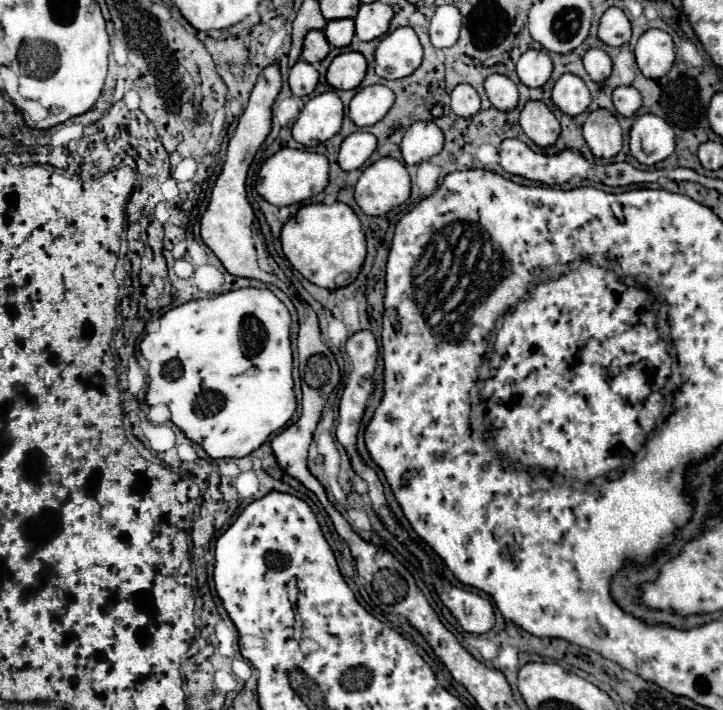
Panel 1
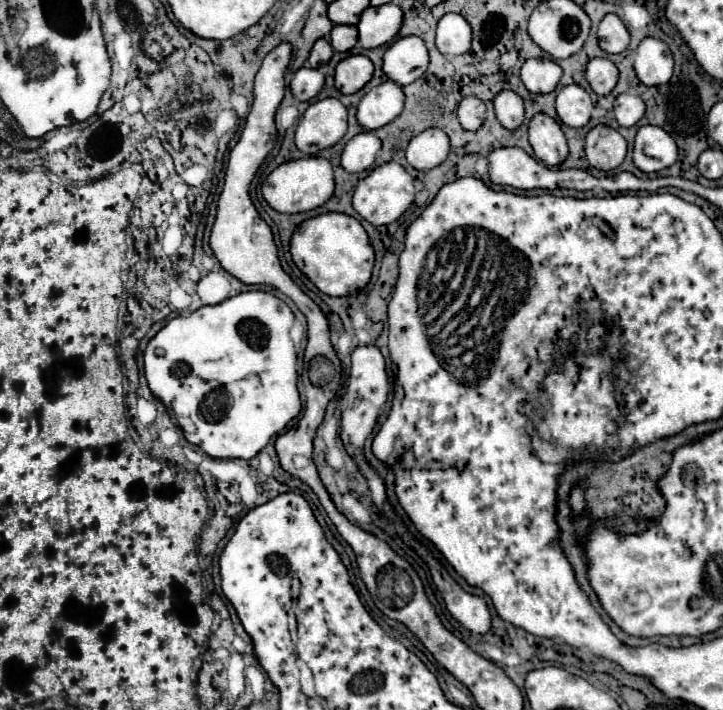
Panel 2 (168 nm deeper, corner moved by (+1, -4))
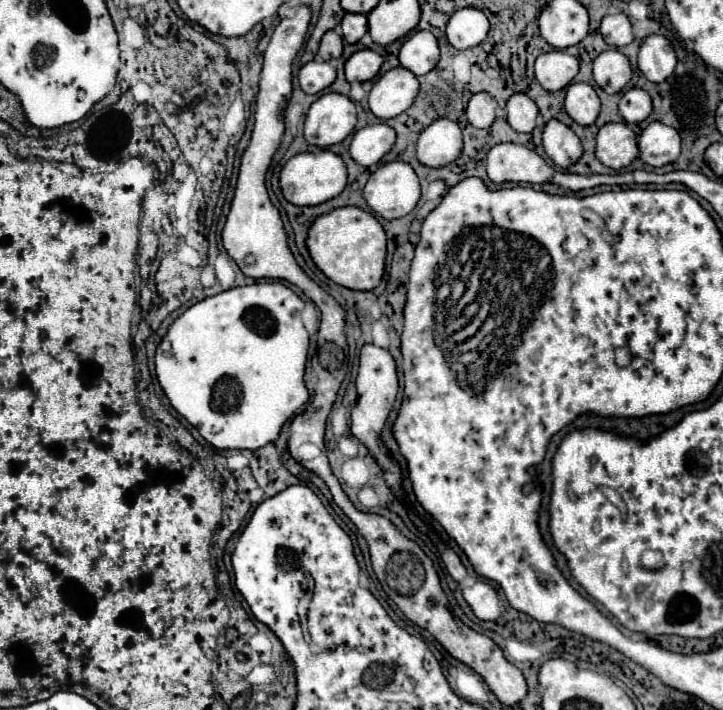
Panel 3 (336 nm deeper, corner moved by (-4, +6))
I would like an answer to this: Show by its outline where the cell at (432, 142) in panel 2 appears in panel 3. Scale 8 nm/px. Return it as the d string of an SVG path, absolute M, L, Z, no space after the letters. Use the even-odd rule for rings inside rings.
M450 119L434 121L416 143L418 161L426 167L444 167L462 155L462 131Z

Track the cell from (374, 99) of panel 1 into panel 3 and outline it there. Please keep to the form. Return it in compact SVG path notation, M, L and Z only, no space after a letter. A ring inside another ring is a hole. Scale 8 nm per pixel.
M394 67L374 83L368 105L376 117L392 119L404 113L414 103L418 89L418 77L412 71L404 67Z

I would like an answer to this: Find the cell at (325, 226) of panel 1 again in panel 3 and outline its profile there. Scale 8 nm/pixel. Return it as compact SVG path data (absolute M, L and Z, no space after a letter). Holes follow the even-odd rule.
M340 207L328 215L320 215L308 231L306 245L316 267L334 283L348 289L356 289L356 291L372 291L374 287L380 285L384 267L386 267L386 233L372 213L366 213L358 207Z

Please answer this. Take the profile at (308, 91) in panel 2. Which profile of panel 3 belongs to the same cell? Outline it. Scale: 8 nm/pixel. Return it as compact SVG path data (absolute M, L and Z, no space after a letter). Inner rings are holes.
M310 61L300 69L300 87L302 91L314 95L328 89L336 79L336 69L326 61Z

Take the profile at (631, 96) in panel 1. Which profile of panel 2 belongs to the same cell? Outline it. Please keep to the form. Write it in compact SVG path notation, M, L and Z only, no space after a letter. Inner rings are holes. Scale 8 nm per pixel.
M621 93L615 99L613 113L615 113L615 119L621 127L631 127L643 117L645 103L637 93Z

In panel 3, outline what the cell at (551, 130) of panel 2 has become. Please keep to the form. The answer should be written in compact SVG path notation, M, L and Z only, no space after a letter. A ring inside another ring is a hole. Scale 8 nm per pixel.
M556 119L546 123L542 139L544 139L546 155L562 169L572 167L582 155L582 145L580 145L580 139L576 137L576 133L568 125L564 125Z

